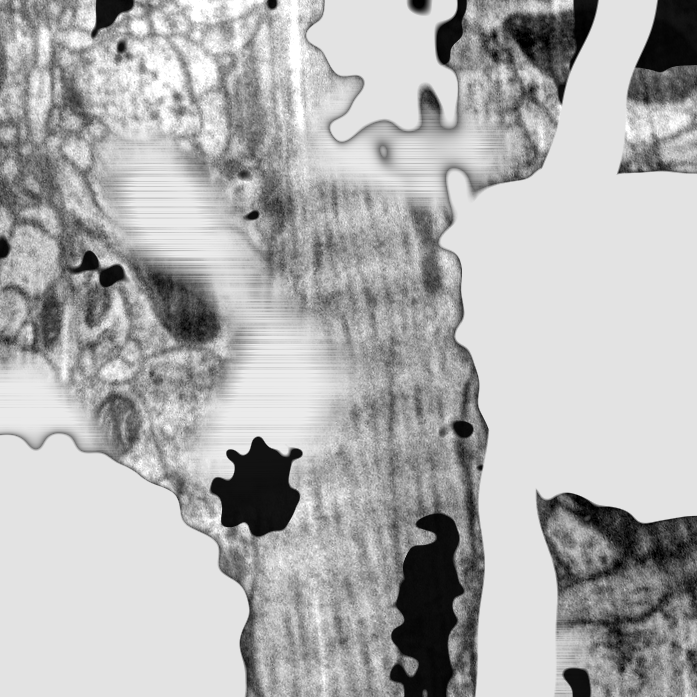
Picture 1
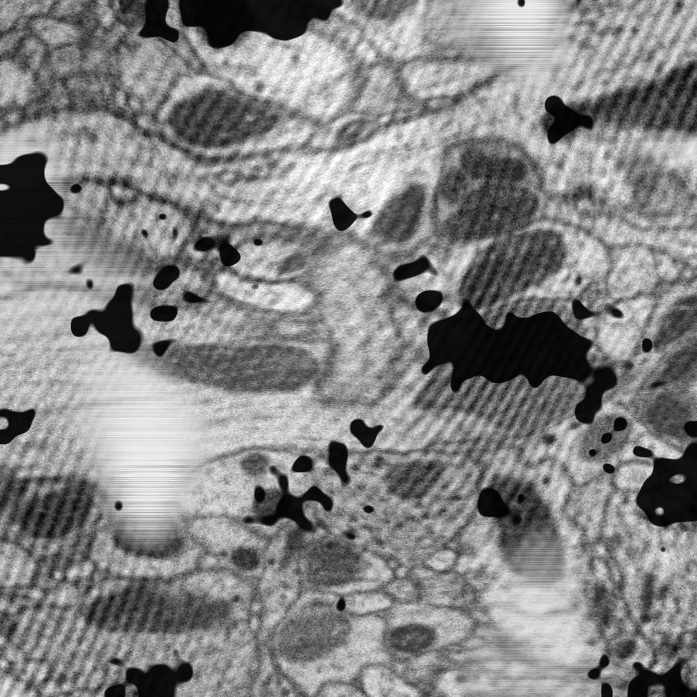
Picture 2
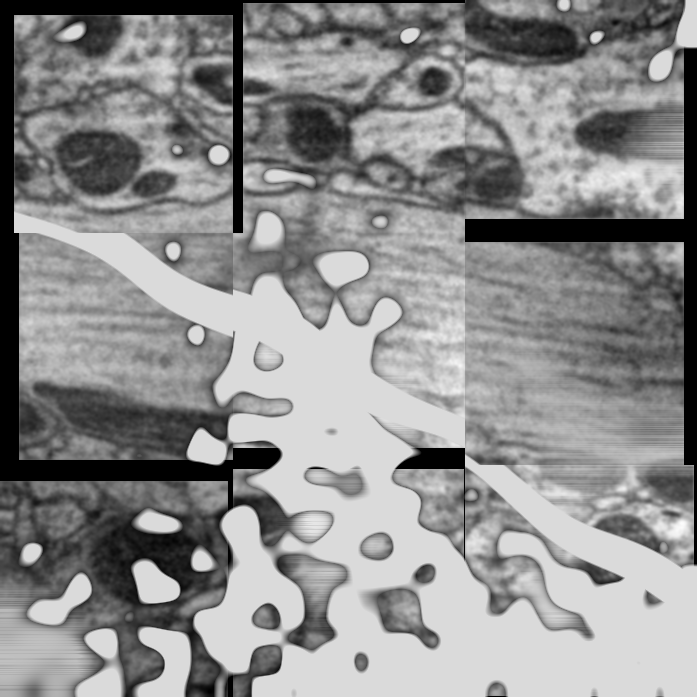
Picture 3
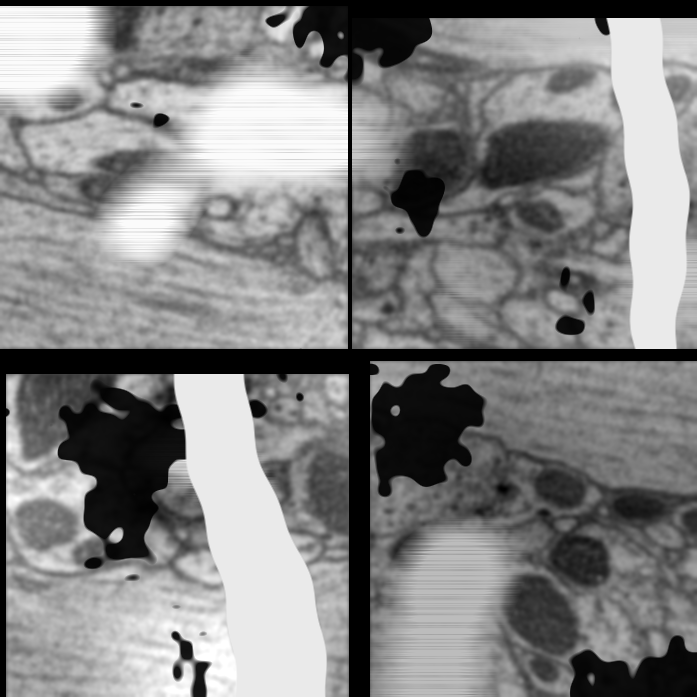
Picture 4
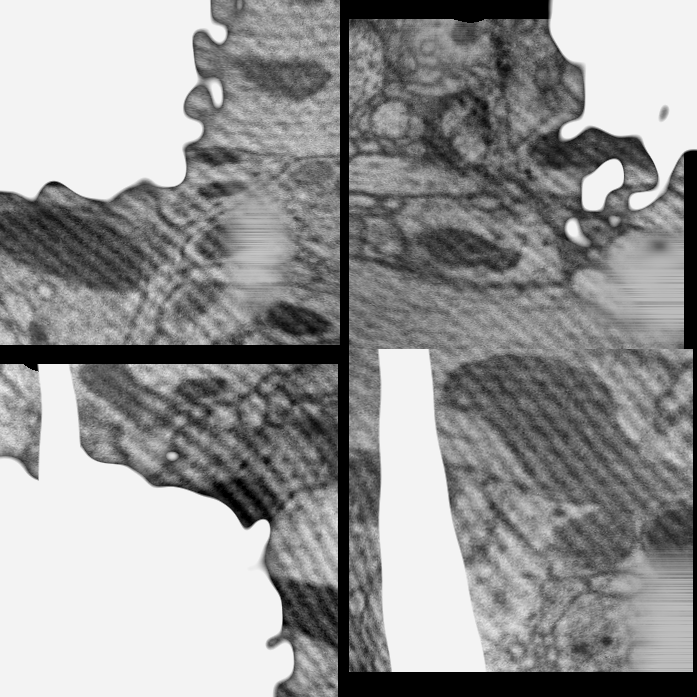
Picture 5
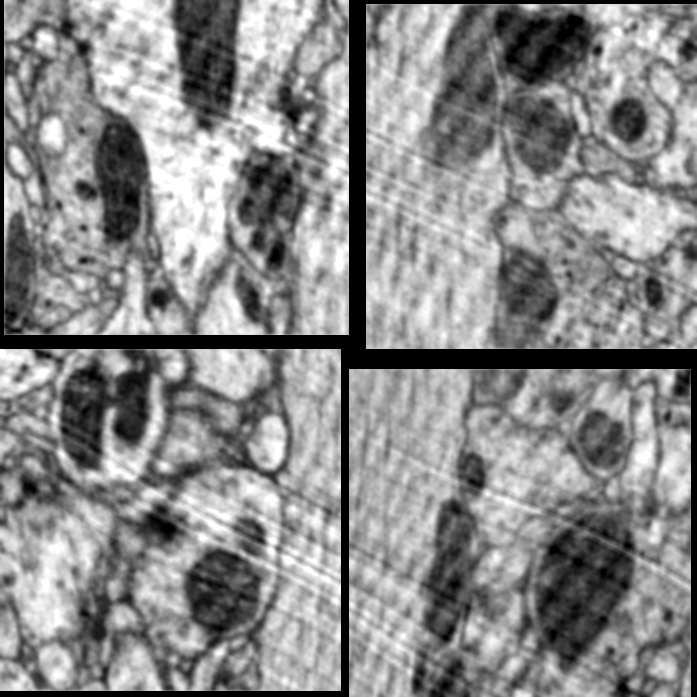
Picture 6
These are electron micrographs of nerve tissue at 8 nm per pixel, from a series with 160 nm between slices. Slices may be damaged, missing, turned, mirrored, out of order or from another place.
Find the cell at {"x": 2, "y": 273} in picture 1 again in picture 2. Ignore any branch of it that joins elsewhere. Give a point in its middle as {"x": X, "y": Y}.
{"x": 311, "y": 646}

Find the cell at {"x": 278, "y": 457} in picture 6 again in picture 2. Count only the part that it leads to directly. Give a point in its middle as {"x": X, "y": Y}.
{"x": 287, "y": 297}

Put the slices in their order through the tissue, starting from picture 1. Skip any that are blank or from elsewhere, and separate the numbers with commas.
1, 4, 3, 6, 5, 2

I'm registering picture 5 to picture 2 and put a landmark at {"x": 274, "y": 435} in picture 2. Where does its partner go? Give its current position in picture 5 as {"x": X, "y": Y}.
{"x": 256, "y": 143}

